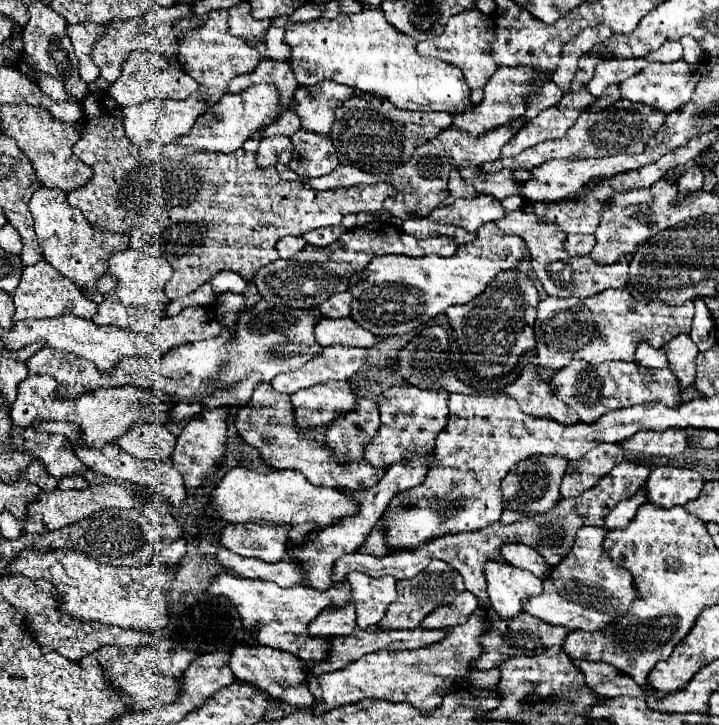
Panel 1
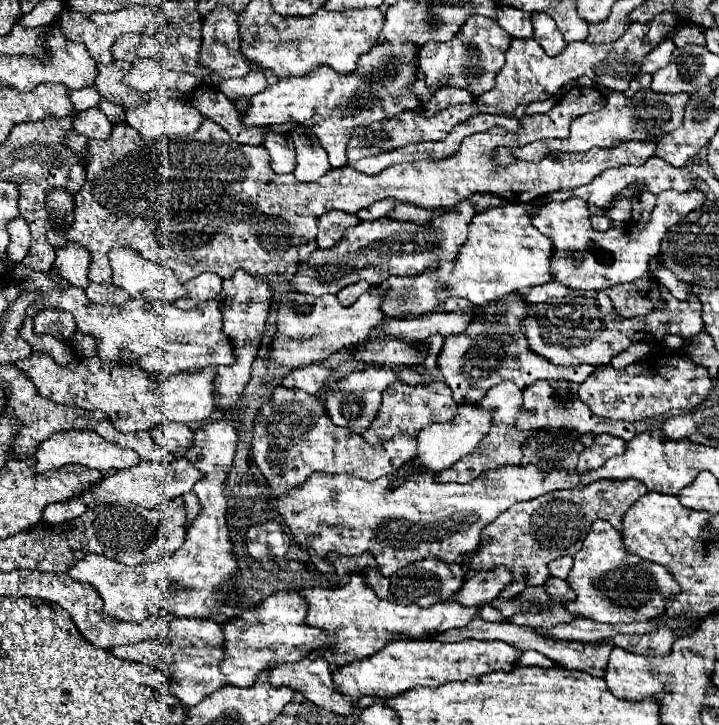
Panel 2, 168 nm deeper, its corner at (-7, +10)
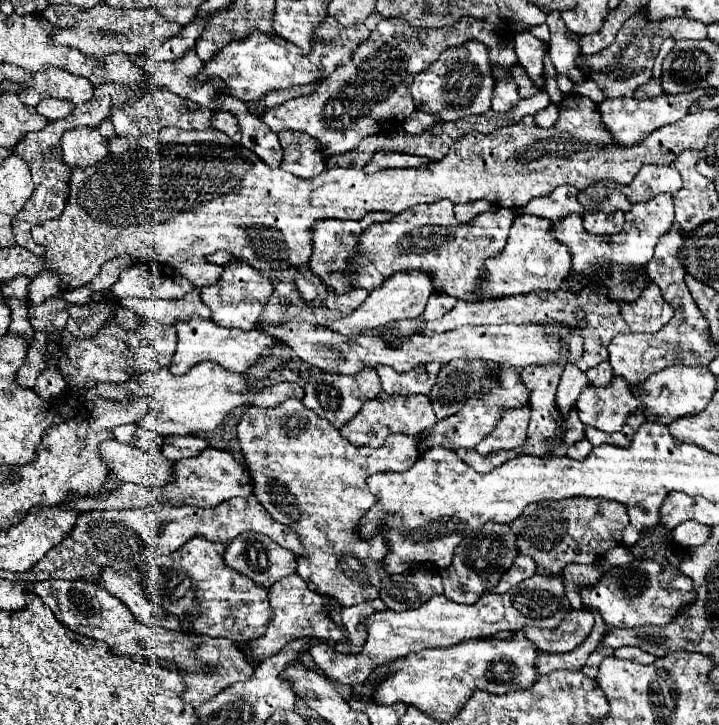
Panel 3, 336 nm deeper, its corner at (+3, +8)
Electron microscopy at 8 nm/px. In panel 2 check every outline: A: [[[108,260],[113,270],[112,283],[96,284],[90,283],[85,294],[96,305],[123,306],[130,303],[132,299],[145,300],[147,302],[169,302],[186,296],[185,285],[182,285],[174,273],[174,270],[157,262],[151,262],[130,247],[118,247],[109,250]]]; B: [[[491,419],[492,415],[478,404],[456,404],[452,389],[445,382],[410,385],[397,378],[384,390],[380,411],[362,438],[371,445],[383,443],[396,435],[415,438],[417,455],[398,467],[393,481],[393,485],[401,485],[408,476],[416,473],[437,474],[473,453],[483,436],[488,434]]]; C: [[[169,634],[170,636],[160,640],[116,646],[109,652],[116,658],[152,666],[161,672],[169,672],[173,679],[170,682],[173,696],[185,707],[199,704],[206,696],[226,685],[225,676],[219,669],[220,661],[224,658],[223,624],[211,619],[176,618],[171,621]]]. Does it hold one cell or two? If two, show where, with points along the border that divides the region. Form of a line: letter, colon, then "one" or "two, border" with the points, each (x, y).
A: two, border (110, 283), (122, 288), (132, 298)
B: two, border (459, 405), (455, 414), (450, 419), (443, 422), (429, 423), (415, 437)
C: one

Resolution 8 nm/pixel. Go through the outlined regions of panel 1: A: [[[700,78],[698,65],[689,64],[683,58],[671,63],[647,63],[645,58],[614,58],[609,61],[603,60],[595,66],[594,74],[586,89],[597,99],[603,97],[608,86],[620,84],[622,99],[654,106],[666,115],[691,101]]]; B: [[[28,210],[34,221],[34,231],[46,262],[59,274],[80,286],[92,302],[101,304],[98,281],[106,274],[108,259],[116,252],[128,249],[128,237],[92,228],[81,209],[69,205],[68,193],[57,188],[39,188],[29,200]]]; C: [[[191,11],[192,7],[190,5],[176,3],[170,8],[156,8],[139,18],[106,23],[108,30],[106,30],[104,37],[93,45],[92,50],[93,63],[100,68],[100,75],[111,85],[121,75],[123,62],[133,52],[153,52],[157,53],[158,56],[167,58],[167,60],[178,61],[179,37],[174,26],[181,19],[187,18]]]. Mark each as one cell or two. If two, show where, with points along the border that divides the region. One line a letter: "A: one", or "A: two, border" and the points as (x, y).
A: two, border (648, 63), (644, 68), (626, 77), (619, 83)
B: one
C: one

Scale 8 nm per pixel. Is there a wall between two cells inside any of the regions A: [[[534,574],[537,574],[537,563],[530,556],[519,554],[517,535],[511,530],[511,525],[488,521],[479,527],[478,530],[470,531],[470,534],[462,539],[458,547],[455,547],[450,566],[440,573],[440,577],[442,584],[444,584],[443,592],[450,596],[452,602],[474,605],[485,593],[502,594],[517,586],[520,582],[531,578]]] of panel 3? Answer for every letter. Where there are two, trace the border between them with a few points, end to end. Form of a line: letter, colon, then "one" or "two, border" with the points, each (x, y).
A: two, border (519, 554), (501, 576), (496, 587), (487, 591)

